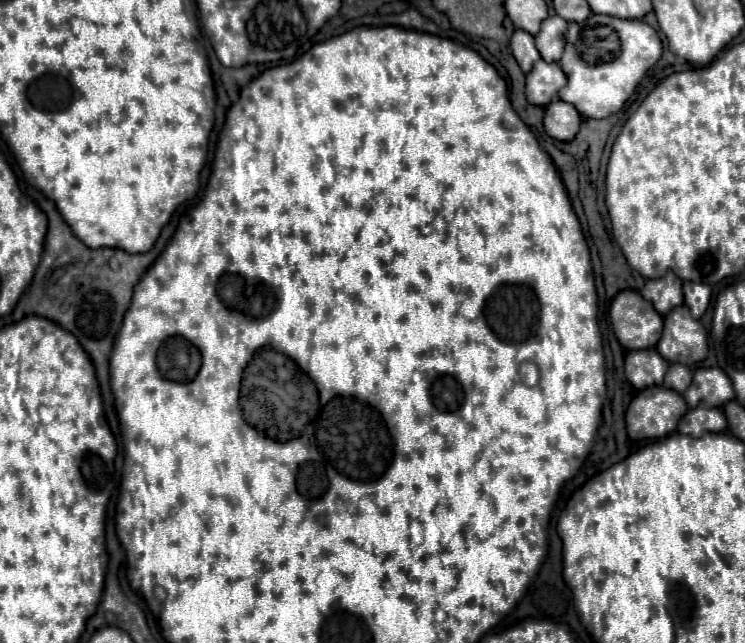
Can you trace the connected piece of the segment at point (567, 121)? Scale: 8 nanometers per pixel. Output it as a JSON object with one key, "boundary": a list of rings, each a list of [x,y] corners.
{"boundary":[[[552,99],[552,103],[546,107],[544,115],[544,129],[552,139],[558,141],[572,141],[580,129],[582,117],[580,113],[562,99]]]}

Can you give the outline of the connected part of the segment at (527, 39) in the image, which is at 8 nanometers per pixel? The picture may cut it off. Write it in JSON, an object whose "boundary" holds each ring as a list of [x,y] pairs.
{"boundary":[[[520,29],[514,31],[514,35],[510,39],[510,49],[524,73],[528,73],[532,69],[532,65],[540,59],[540,53],[534,45],[534,37],[528,35],[526,31],[520,31]]]}

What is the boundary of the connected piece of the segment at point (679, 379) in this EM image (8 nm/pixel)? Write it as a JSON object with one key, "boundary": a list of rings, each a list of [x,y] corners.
{"boundary":[[[670,365],[668,367],[668,373],[666,373],[666,379],[664,379],[664,387],[668,389],[674,389],[676,393],[684,393],[688,389],[692,381],[692,369],[686,367],[686,365]]]}

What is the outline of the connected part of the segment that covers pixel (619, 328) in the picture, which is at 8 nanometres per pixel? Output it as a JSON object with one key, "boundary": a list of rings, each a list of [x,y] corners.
{"boundary":[[[620,291],[610,307],[612,329],[624,349],[656,347],[662,331],[662,317],[638,291]]]}

